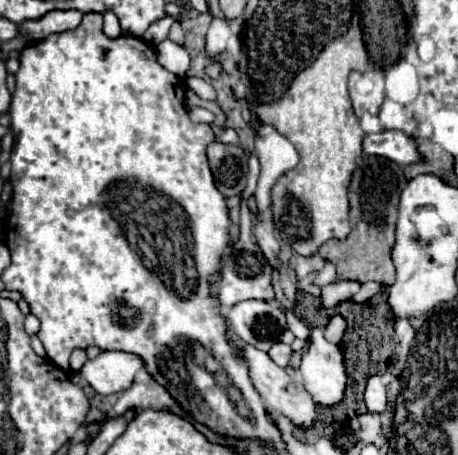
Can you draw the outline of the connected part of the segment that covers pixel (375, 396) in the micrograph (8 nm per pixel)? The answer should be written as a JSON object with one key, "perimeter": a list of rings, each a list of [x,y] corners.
{"perimeter":[[[370,376],[366,380],[366,390],[364,390],[364,402],[368,412],[384,412],[386,410],[386,388],[380,382],[380,376]]]}

